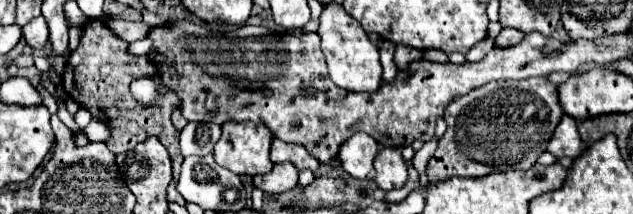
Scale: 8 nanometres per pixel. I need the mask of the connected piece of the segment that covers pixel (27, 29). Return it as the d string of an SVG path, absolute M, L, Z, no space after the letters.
M42 16L30 20L24 28L22 28L22 34L24 34L24 40L36 48L36 50L44 50L46 42L48 42L48 26L46 26L46 20Z

